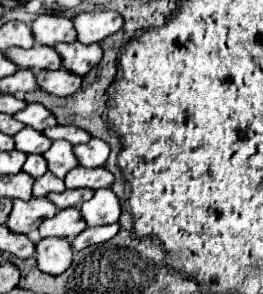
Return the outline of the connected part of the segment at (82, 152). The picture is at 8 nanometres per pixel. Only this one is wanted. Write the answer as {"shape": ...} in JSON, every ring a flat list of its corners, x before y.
{"shape":[[93,137,89,143,75,145,73,151,77,153,79,165,83,165,83,167,105,165,105,161,109,157,109,145,103,139,99,139,99,137]]}

